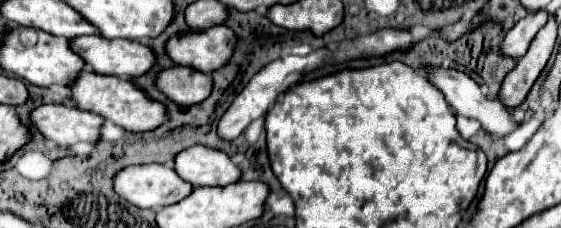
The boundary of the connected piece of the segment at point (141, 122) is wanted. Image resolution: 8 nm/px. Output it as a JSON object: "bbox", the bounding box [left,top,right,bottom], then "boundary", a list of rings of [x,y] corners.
{"bbox":[71,71,167,133],"boundary":[[[83,71],[71,85],[71,91],[73,91],[73,99],[77,101],[79,109],[103,115],[105,119],[121,125],[127,131],[143,133],[143,131],[153,131],[161,127],[163,123],[167,123],[167,107],[161,101],[155,101],[149,95],[145,95],[131,81],[123,81],[113,75],[99,75],[99,73]]]}

